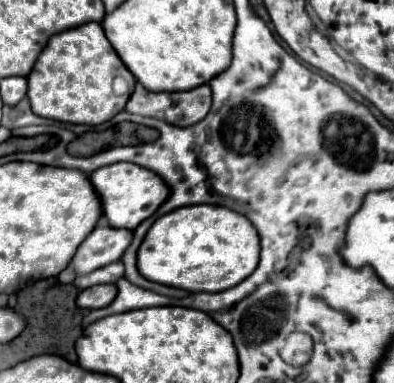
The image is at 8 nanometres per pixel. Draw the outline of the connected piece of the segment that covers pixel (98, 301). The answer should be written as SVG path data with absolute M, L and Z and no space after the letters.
M94 285L90 289L80 291L76 305L82 309L100 309L100 307L110 305L114 301L116 293L118 293L116 285Z

